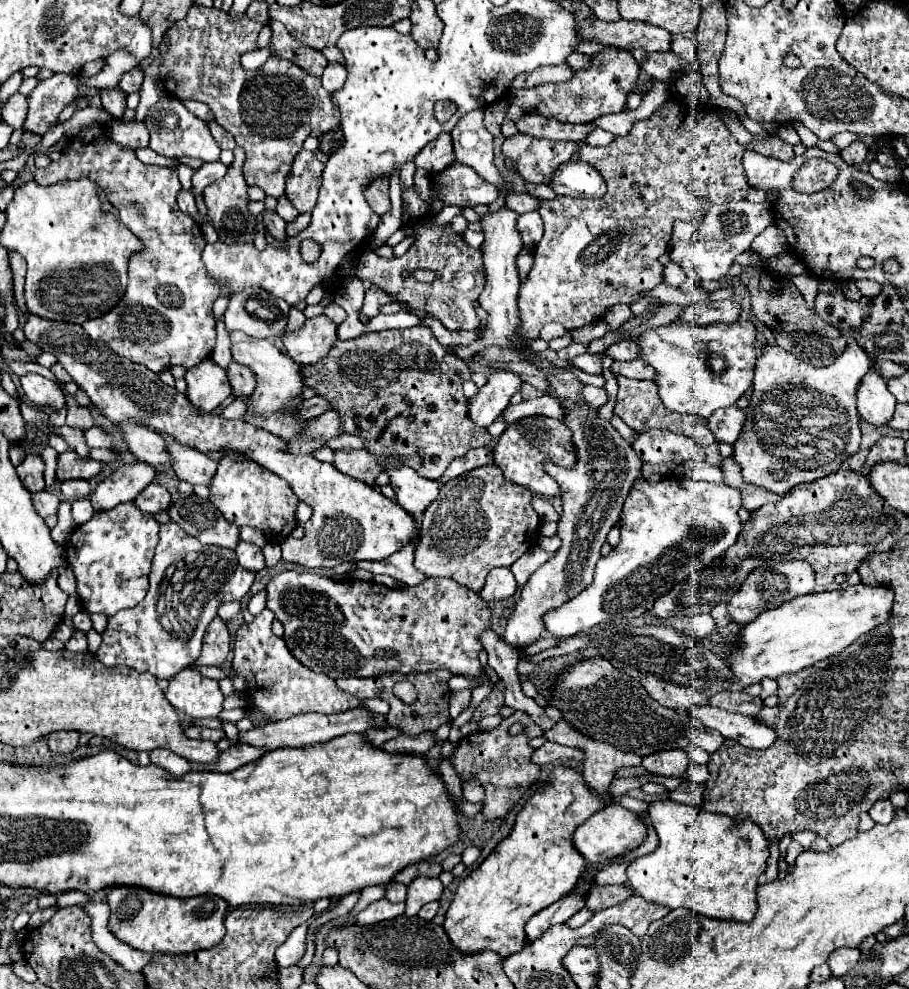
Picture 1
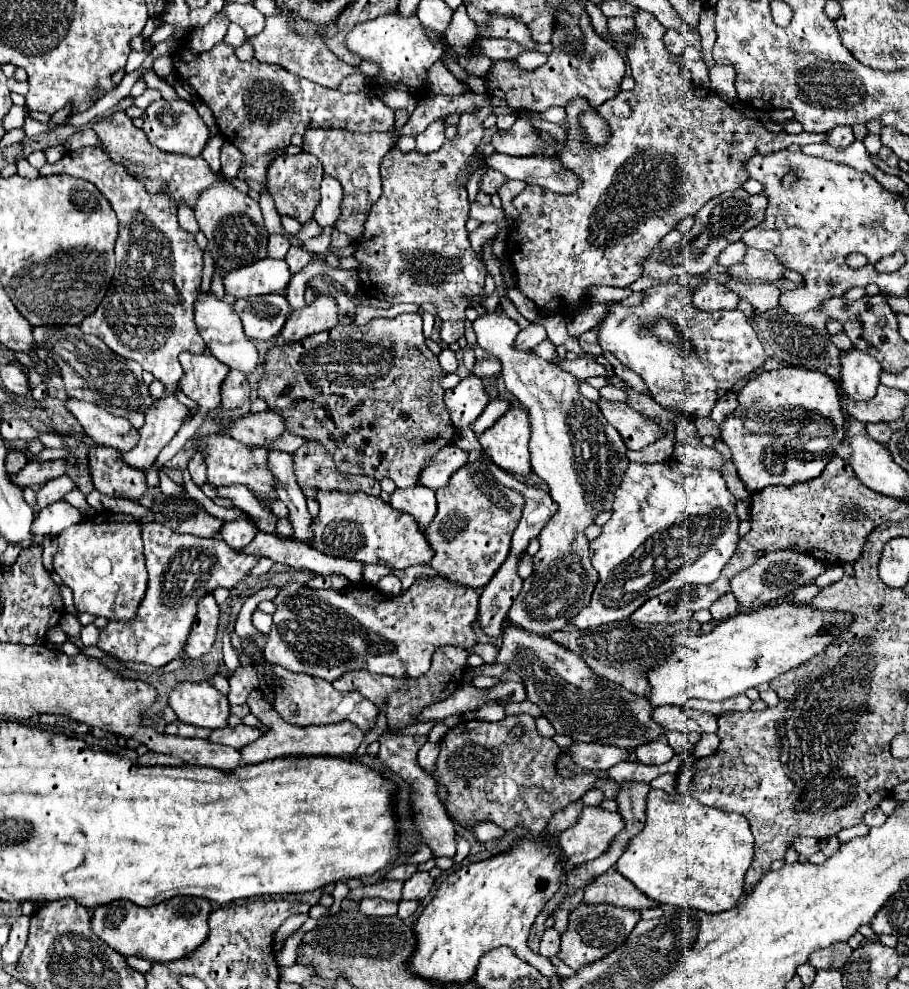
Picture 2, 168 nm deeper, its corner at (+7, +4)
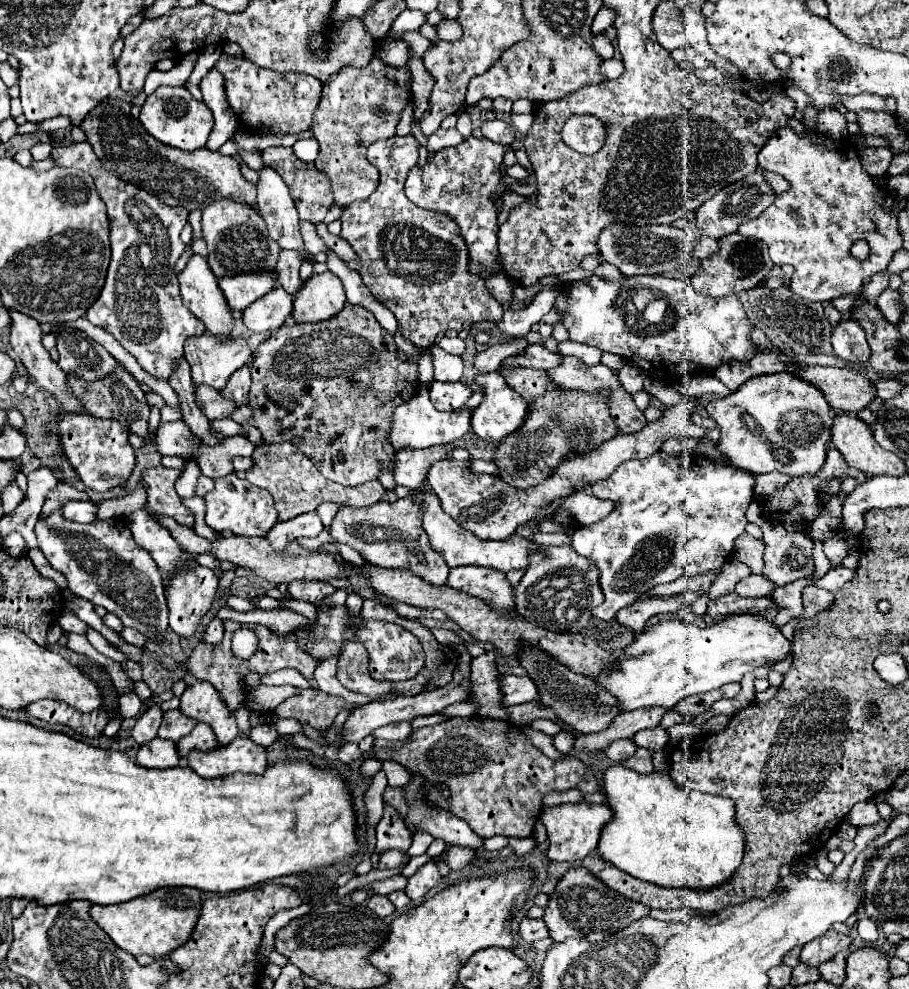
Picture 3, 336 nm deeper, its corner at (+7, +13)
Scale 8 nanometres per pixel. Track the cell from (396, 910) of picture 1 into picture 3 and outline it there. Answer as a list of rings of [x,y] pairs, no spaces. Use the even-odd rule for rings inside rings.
[[[373,894],[367,900],[367,908],[371,908],[379,918],[385,918],[385,916],[389,916],[389,914],[395,912],[395,906],[389,902],[389,898],[381,896],[381,894]]]

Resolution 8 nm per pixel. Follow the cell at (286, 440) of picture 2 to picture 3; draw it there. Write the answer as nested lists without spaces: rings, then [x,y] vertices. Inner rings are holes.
[[[223,418],[223,420],[217,420],[217,422],[211,422],[211,428],[215,432],[219,432],[221,436],[237,436],[237,434],[241,434],[241,426],[237,422],[233,422],[231,418]]]

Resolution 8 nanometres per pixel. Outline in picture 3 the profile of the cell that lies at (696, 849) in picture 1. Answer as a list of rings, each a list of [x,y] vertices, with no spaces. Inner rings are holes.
[[[621,764],[611,766],[603,774],[603,792],[609,808],[613,810],[611,822],[603,826],[597,852],[615,868],[631,874],[633,878],[665,886],[665,888],[695,888],[705,890],[723,884],[743,860],[745,838],[735,824],[735,806],[729,798],[703,794],[675,782],[669,772],[639,774]]]

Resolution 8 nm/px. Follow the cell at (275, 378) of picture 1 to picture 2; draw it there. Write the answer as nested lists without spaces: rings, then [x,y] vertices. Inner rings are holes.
[[[199,295],[197,307],[195,307],[195,323],[197,323],[197,329],[199,329],[201,337],[203,337],[203,341],[207,343],[209,351],[213,353],[213,357],[217,357],[227,367],[237,369],[237,371],[241,371],[245,375],[257,371],[257,367],[259,367],[259,357],[257,357],[259,349],[243,333],[239,315],[231,311],[231,303],[227,303],[223,299],[217,299],[215,295],[211,295],[211,297]]]

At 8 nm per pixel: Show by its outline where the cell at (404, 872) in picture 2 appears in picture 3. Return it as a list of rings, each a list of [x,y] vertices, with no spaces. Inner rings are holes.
[[[385,850],[381,856],[379,856],[379,862],[377,862],[377,868],[379,870],[391,870],[391,868],[397,868],[403,860],[405,860],[405,852],[401,850]]]

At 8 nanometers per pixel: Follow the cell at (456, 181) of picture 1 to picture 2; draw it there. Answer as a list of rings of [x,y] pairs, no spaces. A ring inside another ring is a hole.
[[[487,167],[487,169],[485,169],[485,175],[483,175],[481,183],[479,183],[479,187],[481,187],[483,193],[493,195],[493,193],[503,185],[503,181],[505,181],[505,177],[503,177],[499,171],[489,171],[489,167]]]

